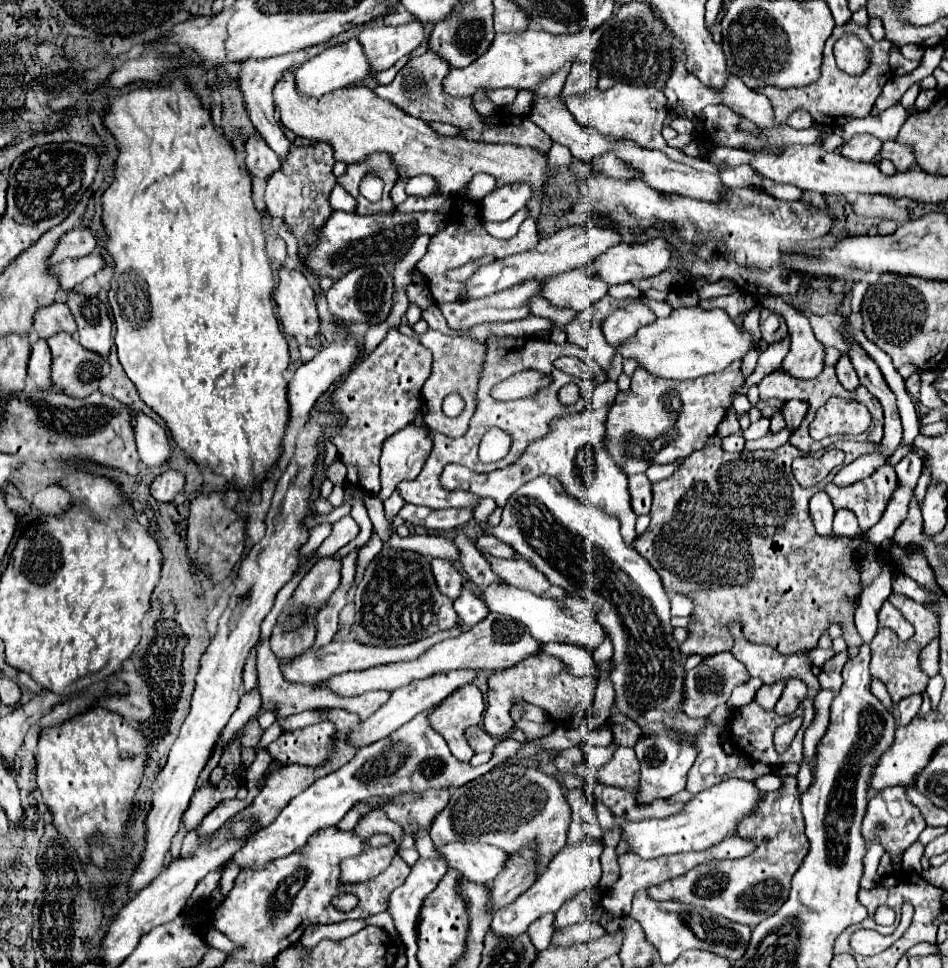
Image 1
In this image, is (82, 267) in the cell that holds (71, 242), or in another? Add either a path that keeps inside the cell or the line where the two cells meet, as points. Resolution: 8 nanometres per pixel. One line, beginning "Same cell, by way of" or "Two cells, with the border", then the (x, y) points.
Two cells, with the border (50, 267), (55, 266), (55, 264), (59, 264), (59, 262), (63, 262), (63, 260), (82, 258), (83, 256), (88, 256), (93, 253)

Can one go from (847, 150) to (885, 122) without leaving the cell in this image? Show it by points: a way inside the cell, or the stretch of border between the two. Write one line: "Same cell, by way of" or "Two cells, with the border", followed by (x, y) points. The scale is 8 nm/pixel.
Two cells, with the border (845, 143), (857, 134), (872, 134), (883, 141)

